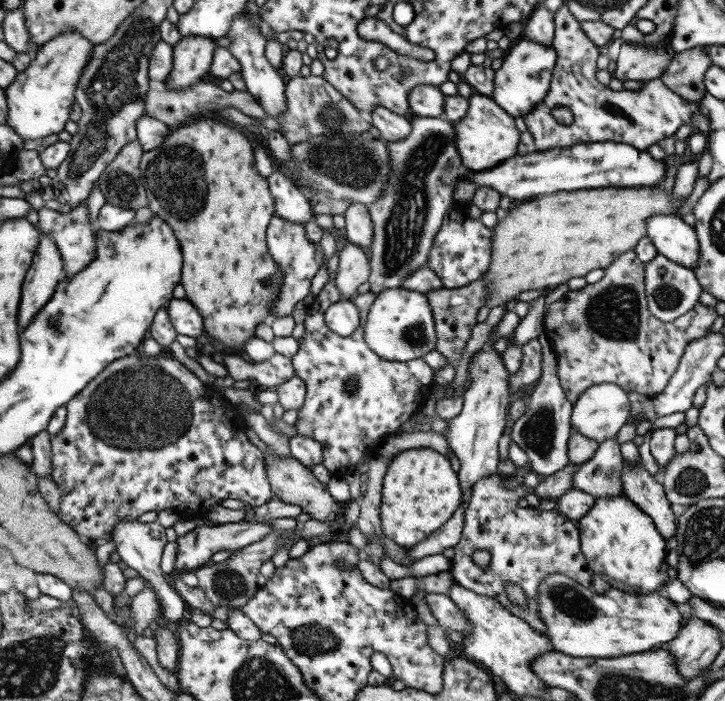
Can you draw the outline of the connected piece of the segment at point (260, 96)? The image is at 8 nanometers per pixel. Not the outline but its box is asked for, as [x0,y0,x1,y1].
[224,8,287,116]

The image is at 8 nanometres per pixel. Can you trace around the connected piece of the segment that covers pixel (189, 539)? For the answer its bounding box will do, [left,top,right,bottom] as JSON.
[175,522,275,574]

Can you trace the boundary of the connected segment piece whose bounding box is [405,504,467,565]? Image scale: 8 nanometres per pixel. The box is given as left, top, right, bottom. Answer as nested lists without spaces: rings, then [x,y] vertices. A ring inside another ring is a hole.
[[[461,504],[458,510],[452,514],[452,518],[447,520],[438,530],[429,534],[428,537],[416,546],[405,548],[409,552],[409,557],[413,560],[412,565],[419,558],[440,554],[446,548],[452,548],[458,544],[464,526],[466,508],[467,506]]]

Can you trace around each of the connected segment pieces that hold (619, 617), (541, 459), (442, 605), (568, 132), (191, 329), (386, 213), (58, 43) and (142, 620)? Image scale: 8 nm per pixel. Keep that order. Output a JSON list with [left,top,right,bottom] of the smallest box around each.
[[539,573,682,658],[510,334,573,478],[425,593,471,634],[523,4,700,152],[166,298,205,338],[366,116,470,293],[5,33,94,142],[129,586,162,636]]

